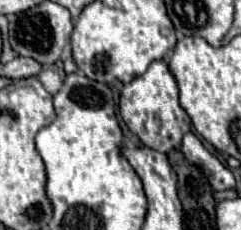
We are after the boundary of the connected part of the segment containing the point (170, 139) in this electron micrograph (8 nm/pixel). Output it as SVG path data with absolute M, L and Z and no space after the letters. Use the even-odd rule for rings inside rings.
M162 60L152 62L142 76L134 78L130 84L122 88L118 108L130 132L136 134L142 140L142 144L146 144L148 148L164 154L168 154L170 150L178 150L182 146L184 134L192 132L192 122L178 104L176 80L168 70L168 64Z

